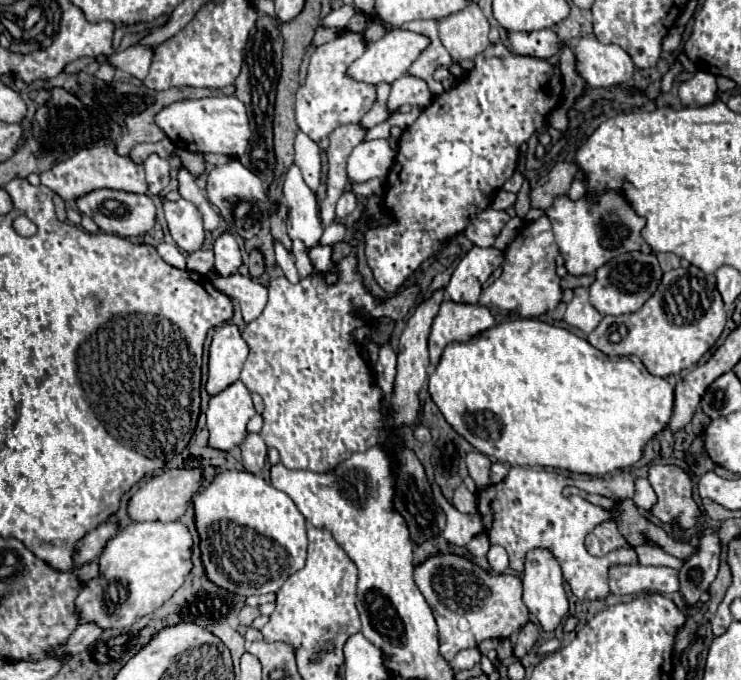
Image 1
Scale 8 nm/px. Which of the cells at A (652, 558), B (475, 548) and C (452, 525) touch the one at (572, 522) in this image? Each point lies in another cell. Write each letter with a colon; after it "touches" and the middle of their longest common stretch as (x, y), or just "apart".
A: touches (636, 555)
B: touches (488, 539)
C: touches (481, 521)

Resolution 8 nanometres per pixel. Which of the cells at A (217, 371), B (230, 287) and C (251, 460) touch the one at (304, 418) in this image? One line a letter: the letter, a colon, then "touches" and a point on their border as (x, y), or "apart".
A: touches (247, 355)
B: touches (263, 307)
C: touches (263, 440)

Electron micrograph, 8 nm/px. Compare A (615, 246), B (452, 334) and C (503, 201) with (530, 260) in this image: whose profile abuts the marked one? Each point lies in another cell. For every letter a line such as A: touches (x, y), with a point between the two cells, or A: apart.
A: touches (552, 233)
B: touches (489, 311)
C: apart

